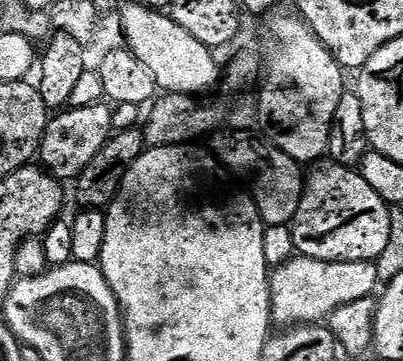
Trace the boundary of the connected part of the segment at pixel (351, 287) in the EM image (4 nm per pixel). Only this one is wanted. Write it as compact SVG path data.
M293 255L288 261L275 266L270 273L268 290L270 291L273 322L280 327L299 327L309 323L327 322L331 314L344 304L373 296L380 284L375 261L319 261Z

